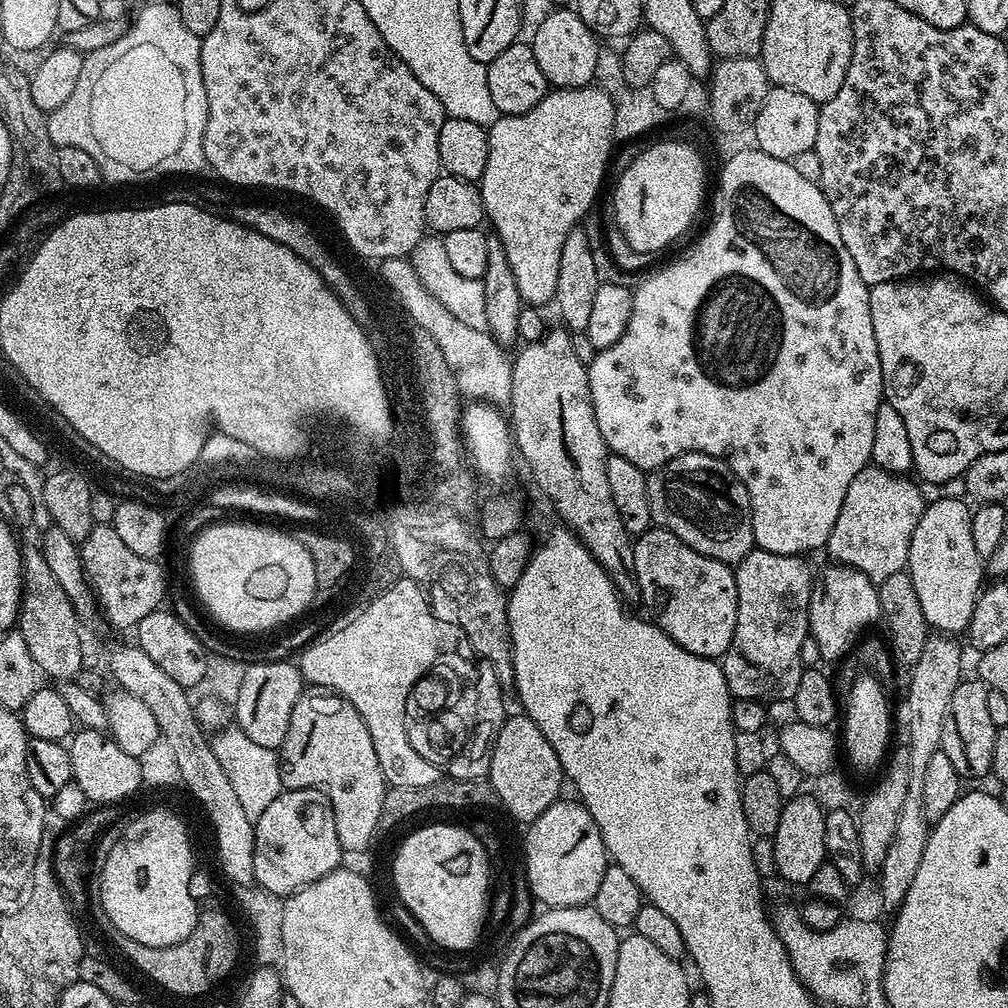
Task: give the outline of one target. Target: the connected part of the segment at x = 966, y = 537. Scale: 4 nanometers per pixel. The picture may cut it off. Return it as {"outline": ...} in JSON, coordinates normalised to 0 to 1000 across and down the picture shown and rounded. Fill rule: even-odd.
{"outline":[[[937,492],[926,500],[924,497],[903,534],[899,566],[907,577],[907,589],[911,589],[922,624],[933,629],[952,629],[959,624],[978,575],[978,560],[972,555],[962,527],[964,510],[963,503],[944,492]]]}

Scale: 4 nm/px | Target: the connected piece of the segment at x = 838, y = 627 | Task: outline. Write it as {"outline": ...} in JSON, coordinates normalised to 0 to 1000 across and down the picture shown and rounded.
{"outline":[[[824,562],[817,568],[811,570],[806,576],[804,585],[804,601],[802,602],[802,625],[812,637],[812,649],[814,656],[833,655],[837,650],[844,648],[850,642],[851,636],[858,630],[860,619],[865,619],[874,614],[873,588],[870,580],[859,569],[855,569],[850,563],[838,563],[836,562]]]}

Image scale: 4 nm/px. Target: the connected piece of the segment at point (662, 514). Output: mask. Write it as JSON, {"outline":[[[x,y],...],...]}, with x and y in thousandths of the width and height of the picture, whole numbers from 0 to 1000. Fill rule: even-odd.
{"outline":[[[679,448],[643,472],[647,519],[667,528],[692,550],[729,562],[745,548],[750,535],[744,490],[717,456],[695,448]]]}

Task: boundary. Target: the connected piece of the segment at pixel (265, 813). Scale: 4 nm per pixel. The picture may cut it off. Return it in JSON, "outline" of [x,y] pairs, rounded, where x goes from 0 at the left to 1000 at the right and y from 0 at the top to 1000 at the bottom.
{"outline":[[[287,782],[279,785],[278,790],[272,792],[272,796],[268,796],[268,800],[264,800],[264,804],[260,804],[260,808],[252,815],[252,874],[258,881],[272,889],[285,891],[297,881],[302,881],[305,877],[310,877],[323,867],[333,864],[339,857],[337,849],[339,850],[339,842],[335,835],[335,823],[331,823],[331,804],[325,794],[325,789],[317,782]]]}

